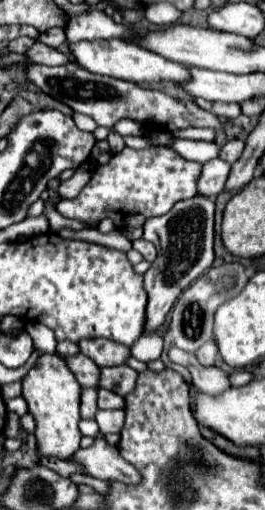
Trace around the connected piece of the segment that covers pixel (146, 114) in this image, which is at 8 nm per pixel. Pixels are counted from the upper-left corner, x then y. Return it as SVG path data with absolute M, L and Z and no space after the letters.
M30 64L26 68L26 80L28 84L34 84L40 88L44 94L68 104L74 112L88 114L96 120L98 126L108 126L112 128L118 120L122 118L132 118L138 122L154 122L162 128L168 130L178 130L178 128L212 128L216 132L216 144L224 146L226 144L226 132L224 124L220 122L218 116L212 112L206 112L194 104L194 100L176 100L172 96L162 94L160 90L150 90L142 88L138 84L126 84L122 80L110 80L110 76L100 76L92 74L76 64L66 64L66 66L42 66L42 64Z

